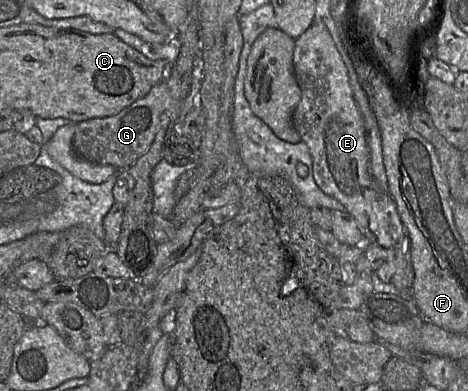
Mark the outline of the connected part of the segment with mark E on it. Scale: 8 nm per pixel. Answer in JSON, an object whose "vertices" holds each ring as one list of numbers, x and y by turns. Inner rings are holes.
{"vertices":[[314,22,300,37,295,39,293,66,302,98,293,112,292,122,301,140,309,147,316,184,325,194,342,203,345,210,356,219,365,242,375,243,384,248,387,254,386,261,392,265,391,283,399,290,403,299,412,299,412,290,406,286,406,230,391,195,379,193,372,188,372,178,369,172,371,151,368,130,354,100,347,67,323,23]]}

